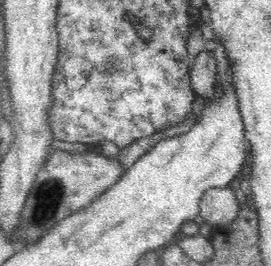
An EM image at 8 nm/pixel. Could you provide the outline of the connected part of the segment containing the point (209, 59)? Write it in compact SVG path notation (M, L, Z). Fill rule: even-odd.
M207 49L197 55L190 69L190 79L194 93L205 99L211 99L216 87L217 61L213 52Z

